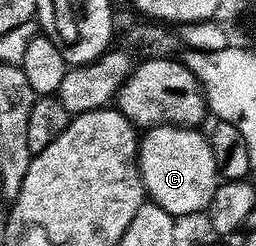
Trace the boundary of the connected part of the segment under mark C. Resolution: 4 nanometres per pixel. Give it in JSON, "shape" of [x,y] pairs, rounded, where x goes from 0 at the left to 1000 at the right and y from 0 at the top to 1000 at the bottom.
{"shape":[[[598,512],[578,545],[543,565],[539,654],[547,667],[547,728],[563,740],[574,801],[613,821],[648,862],[676,878],[703,870],[766,870],[809,858],[820,813],[852,752],[852,711],[836,667],[836,618],[820,602],[809,557],[766,520],[727,512]]]}

